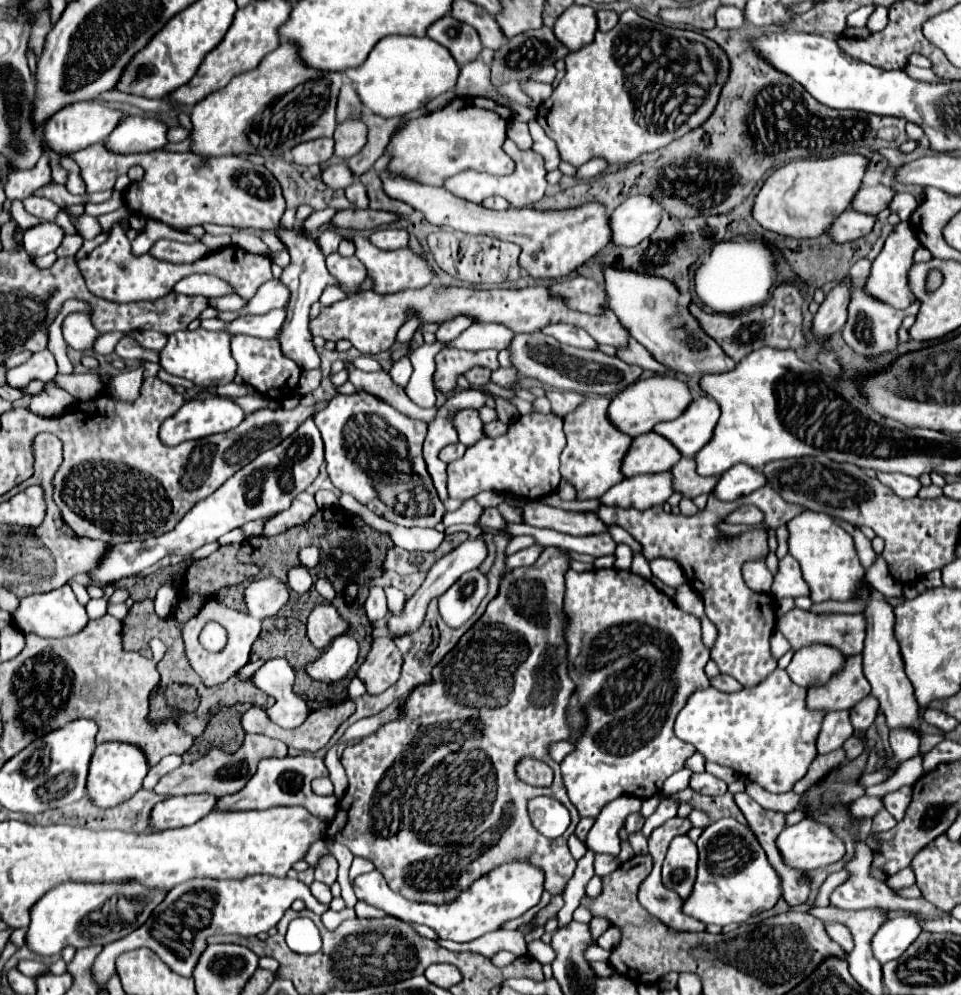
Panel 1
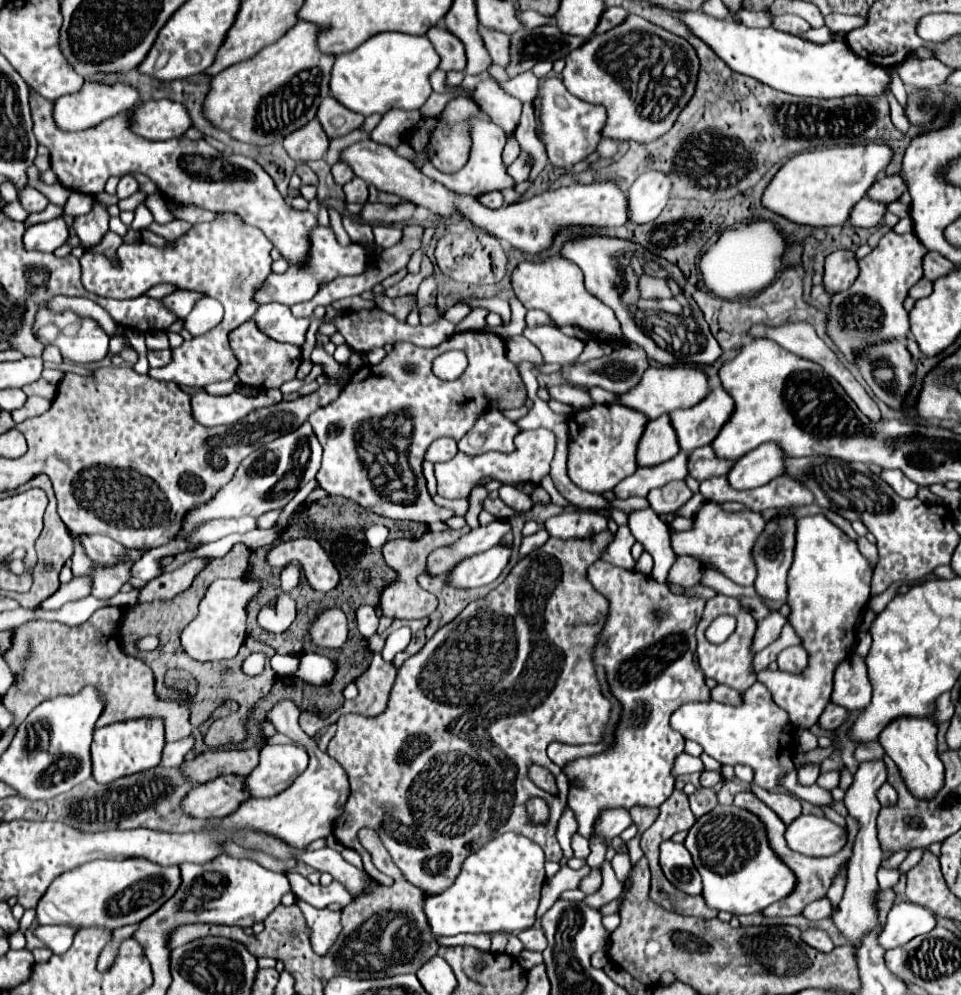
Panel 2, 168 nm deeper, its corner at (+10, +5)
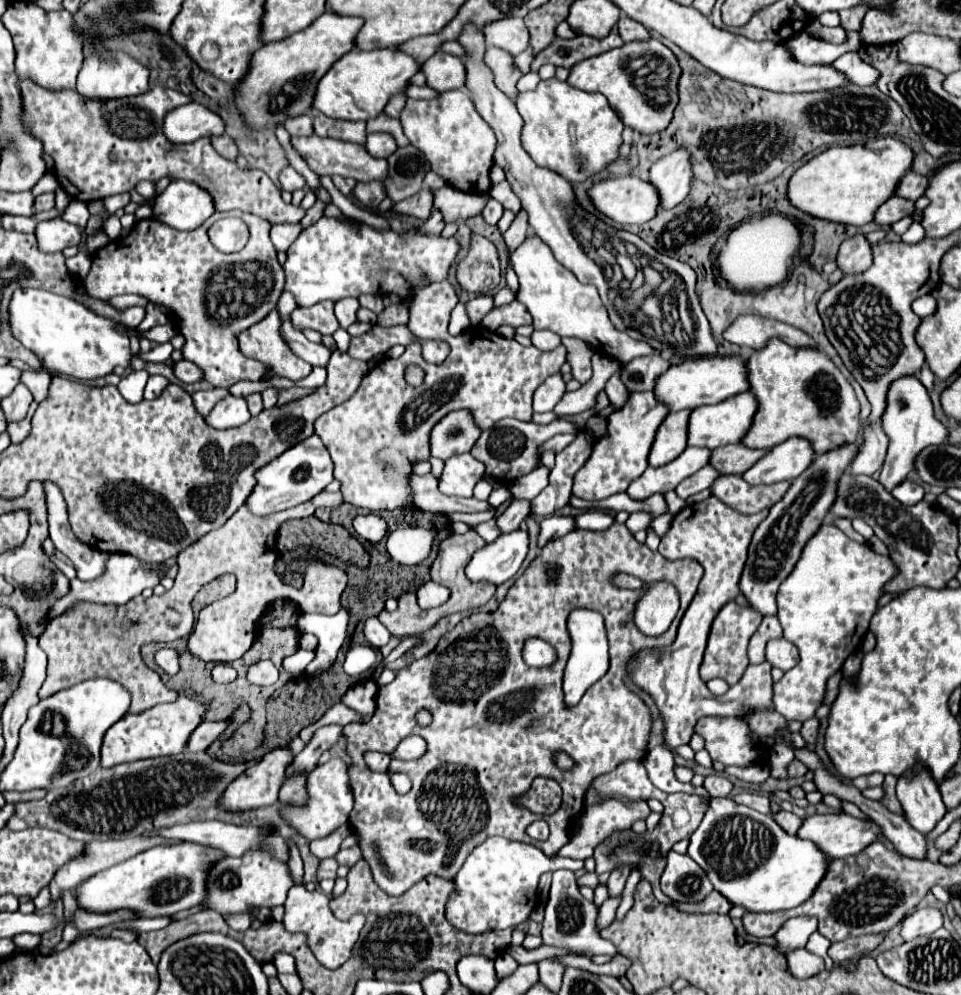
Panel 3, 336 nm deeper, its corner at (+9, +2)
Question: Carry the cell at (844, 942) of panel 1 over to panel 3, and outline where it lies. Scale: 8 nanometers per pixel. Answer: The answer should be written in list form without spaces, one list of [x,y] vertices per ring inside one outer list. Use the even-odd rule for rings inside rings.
[[[798,948],[796,952],[788,952],[788,968],[796,978],[810,978],[824,970],[824,958]]]

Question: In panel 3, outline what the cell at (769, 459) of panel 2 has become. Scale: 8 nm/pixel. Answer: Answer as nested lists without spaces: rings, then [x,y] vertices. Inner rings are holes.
[[[790,438],[774,448],[770,448],[762,460],[748,468],[742,478],[750,486],[776,484],[782,480],[798,478],[814,460],[814,452],[804,438]]]

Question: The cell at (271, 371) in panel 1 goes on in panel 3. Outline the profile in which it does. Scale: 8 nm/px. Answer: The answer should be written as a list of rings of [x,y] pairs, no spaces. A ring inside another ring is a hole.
[[[272,310],[264,320],[238,334],[240,352],[254,360],[264,360],[264,364],[270,366],[264,380],[282,376],[292,382],[298,382],[310,374],[312,366],[306,364],[288,348],[278,328],[280,328],[280,316],[276,310]]]

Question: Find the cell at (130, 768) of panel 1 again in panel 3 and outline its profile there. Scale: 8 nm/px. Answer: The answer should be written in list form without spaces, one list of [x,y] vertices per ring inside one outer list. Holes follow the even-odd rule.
[[[180,696],[180,700],[176,700],[174,704],[158,704],[140,714],[126,714],[122,716],[122,720],[118,720],[118,724],[110,726],[110,732],[106,732],[100,750],[100,766],[112,768],[134,760],[180,754],[186,746],[188,736],[202,722],[202,718],[204,706],[186,696]]]

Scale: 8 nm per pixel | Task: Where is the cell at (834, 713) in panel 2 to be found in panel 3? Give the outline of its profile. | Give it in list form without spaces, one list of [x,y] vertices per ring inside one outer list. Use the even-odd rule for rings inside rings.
[[[810,718],[810,720],[806,720],[806,722],[802,724],[802,736],[804,736],[804,740],[808,742],[808,746],[810,746],[810,748],[814,748],[814,744],[816,744],[818,728],[820,728],[818,718]]]

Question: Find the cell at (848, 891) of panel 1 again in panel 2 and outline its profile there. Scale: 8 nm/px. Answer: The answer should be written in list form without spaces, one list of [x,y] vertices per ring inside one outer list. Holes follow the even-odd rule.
[[[821,899],[821,901],[813,901],[807,905],[807,909],[803,909],[803,917],[807,917],[809,921],[819,921],[823,917],[827,917],[831,913],[831,903],[829,899]]]

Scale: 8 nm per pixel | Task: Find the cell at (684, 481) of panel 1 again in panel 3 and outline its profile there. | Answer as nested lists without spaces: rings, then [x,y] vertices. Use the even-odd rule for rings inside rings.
[[[730,444],[722,448],[714,448],[710,456],[710,466],[720,474],[738,474],[742,476],[754,460],[760,460],[766,450],[750,450],[742,444]]]

